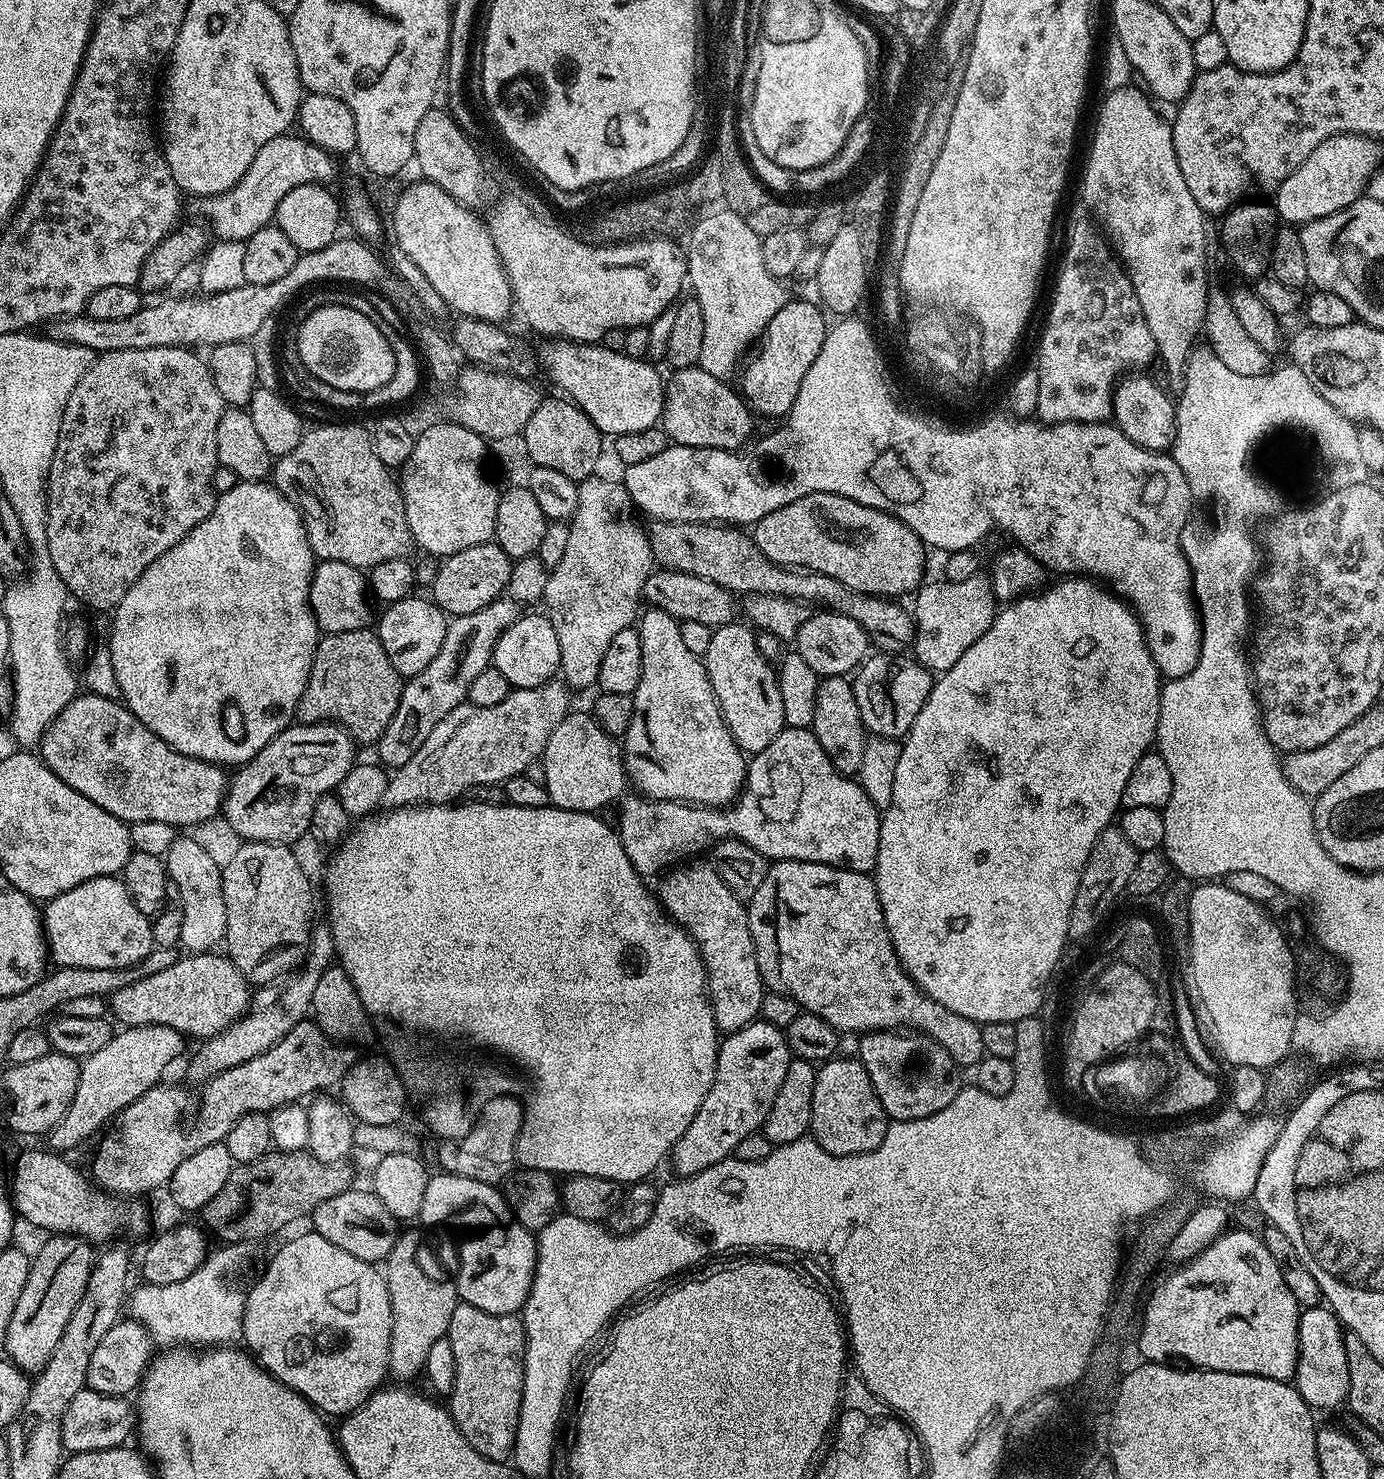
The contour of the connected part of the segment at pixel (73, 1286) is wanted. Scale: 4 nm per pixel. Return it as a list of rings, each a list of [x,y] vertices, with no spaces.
[[[52,1234],[48,1241],[31,1257],[32,1265],[26,1278],[26,1286],[22,1286],[22,1294],[18,1297],[18,1306],[14,1306],[14,1315],[10,1318],[10,1326],[6,1332],[6,1342],[2,1348],[7,1359],[17,1364],[23,1372],[38,1374],[50,1362],[54,1349],[62,1339],[62,1330],[66,1330],[66,1322],[70,1322],[70,1314],[74,1314],[74,1306],[82,1302],[82,1294],[86,1294],[86,1282],[90,1282],[90,1274],[94,1263],[93,1245],[81,1236],[71,1234]]]

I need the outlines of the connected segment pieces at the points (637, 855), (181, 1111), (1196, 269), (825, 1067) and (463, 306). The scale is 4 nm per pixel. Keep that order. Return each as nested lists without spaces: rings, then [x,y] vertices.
[[[785,726],[778,734],[778,738],[774,738],[774,742],[770,746],[766,746],[766,750],[755,753],[755,755],[747,761],[744,774],[744,787],[740,789],[739,796],[736,797],[731,806],[725,807],[723,810],[686,804],[679,800],[649,800],[639,794],[633,795],[633,797],[633,800],[625,802],[624,809],[620,812],[618,831],[622,846],[626,850],[626,858],[630,858],[630,862],[638,875],[645,878],[651,878],[655,872],[657,872],[657,874],[663,873],[665,870],[671,869],[673,866],[679,865],[689,858],[699,857],[696,855],[699,854],[700,848],[706,847],[705,849],[707,849],[713,842],[719,842],[729,838],[746,842],[746,846],[754,846],[754,850],[758,850],[758,854],[768,857],[769,861],[772,862],[778,860],[801,860],[802,862],[825,864],[826,866],[845,868],[851,872],[862,872],[865,874],[871,873],[876,867],[878,838],[880,837],[880,817],[882,815],[881,809],[876,808],[874,802],[870,802],[870,798],[864,793],[862,786],[853,779],[853,777],[843,776],[841,772],[834,770],[834,766],[826,754],[826,750],[822,750],[818,738],[807,728],[790,728]]]
[[[306,1018],[298,1026],[294,1026],[290,1034],[286,1034],[277,1044],[270,1046],[266,1054],[258,1054],[258,1058],[250,1058],[250,1062],[228,1068],[224,1072],[217,1072],[211,1077],[205,1083],[208,1085],[200,1092],[201,1104],[197,1106],[196,1112],[192,1109],[192,1100],[188,1097],[186,1089],[171,1088],[168,1082],[161,1082],[156,1087],[146,1090],[142,1098],[130,1102],[122,1111],[116,1113],[110,1127],[99,1137],[100,1145],[92,1156],[91,1179],[105,1193],[116,1198],[140,1198],[143,1197],[143,1192],[152,1192],[155,1188],[163,1189],[174,1170],[178,1170],[178,1165],[190,1158],[190,1154],[202,1150],[202,1146],[225,1143],[230,1130],[244,1115],[252,1112],[271,1114],[285,1104],[303,1101],[303,1096],[311,1097],[321,1090],[335,1089],[358,1059],[357,1053],[352,1052],[355,1051],[351,1047],[330,1039],[316,1025],[315,1020]]]
[[[1132,87],[1111,89],[1100,104],[1100,113],[1096,116],[1096,133],[1092,136],[1092,145],[1088,148],[1088,165],[1084,168],[1084,200],[1093,212],[1091,215],[1105,229],[1108,227],[1112,231],[1111,247],[1118,253],[1127,271],[1134,286],[1134,294],[1138,294],[1146,326],[1150,326],[1150,334],[1154,334],[1159,363],[1164,363],[1170,371],[1180,374],[1188,363],[1192,349],[1197,347],[1196,335],[1200,336],[1205,327],[1210,289],[1208,232],[1204,229],[1206,213],[1198,206],[1198,202],[1194,202],[1194,194],[1190,194],[1186,178],[1182,178],[1182,170],[1178,170],[1178,154],[1174,152],[1171,123],[1156,113],[1157,105],[1139,87]]]
[[[833,1058],[825,1060],[816,1068],[816,1081],[814,1082],[814,1106],[812,1107],[812,1127],[810,1129],[811,1139],[835,1156],[857,1156],[873,1152],[882,1142],[886,1134],[890,1117],[884,1113],[882,1102],[878,1102],[878,1094],[874,1094],[874,1086],[870,1082],[870,1074],[866,1074],[864,1065],[859,1059],[840,1060]]]
[[[423,178],[417,179],[417,184],[412,184],[400,197],[396,200],[396,209],[392,212],[392,232],[396,235],[396,248],[406,254],[406,258],[410,258],[410,262],[414,262],[414,266],[418,266],[418,270],[422,270],[422,274],[426,274],[426,278],[430,282],[430,286],[434,286],[434,290],[438,290],[438,294],[442,294],[442,298],[448,304],[449,309],[461,317],[470,320],[488,320],[491,324],[500,324],[508,316],[508,311],[511,313],[514,308],[512,299],[512,287],[508,281],[506,270],[502,266],[502,262],[498,258],[498,250],[494,250],[494,238],[490,238],[490,230],[487,223],[483,219],[480,220],[475,211],[466,206],[462,206],[454,198],[450,198],[450,194],[446,194],[446,190],[442,190],[442,186],[434,186],[429,180]]]

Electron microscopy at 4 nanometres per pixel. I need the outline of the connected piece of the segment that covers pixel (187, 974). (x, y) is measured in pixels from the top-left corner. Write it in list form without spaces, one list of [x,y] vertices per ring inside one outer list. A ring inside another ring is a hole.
[[[213,950],[181,955],[174,966],[166,966],[159,974],[122,986],[122,990],[110,997],[110,1012],[121,1020],[121,1025],[130,1028],[147,1024],[170,1026],[170,1030],[178,1030],[185,1038],[207,1038],[224,1032],[247,1013],[254,992],[234,962],[218,953]]]

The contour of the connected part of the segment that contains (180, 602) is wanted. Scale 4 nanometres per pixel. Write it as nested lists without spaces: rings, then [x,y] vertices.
[[[245,480],[243,482],[233,483],[233,488],[228,488],[219,493],[216,498],[216,505],[213,506],[213,512],[205,518],[204,521],[198,523],[184,538],[182,538],[173,548],[166,550],[166,554],[162,554],[154,562],[150,562],[150,566],[146,566],[146,570],[138,578],[138,582],[134,582],[130,586],[130,590],[126,590],[126,598],[122,598],[122,602],[111,613],[112,616],[112,633],[108,636],[106,647],[110,654],[110,662],[114,662],[114,675],[118,678],[118,686],[120,687],[119,699],[125,708],[129,708],[132,713],[142,721],[154,734],[158,734],[158,738],[162,738],[162,742],[166,742],[174,750],[178,750],[182,754],[186,754],[190,758],[198,758],[205,760],[208,764],[219,764],[221,766],[243,766],[249,760],[254,759],[257,754],[264,749],[268,743],[283,732],[285,728],[293,723],[296,715],[296,707],[300,704],[302,694],[308,685],[310,678],[310,670],[312,669],[312,659],[316,653],[316,646],[321,639],[322,633],[316,619],[312,613],[312,607],[308,601],[310,594],[313,572],[316,569],[317,561],[312,555],[312,547],[308,541],[308,531],[304,528],[304,517],[301,516],[299,510],[292,505],[285,496],[281,496],[279,489],[273,487],[271,483],[261,482],[258,480]]]

